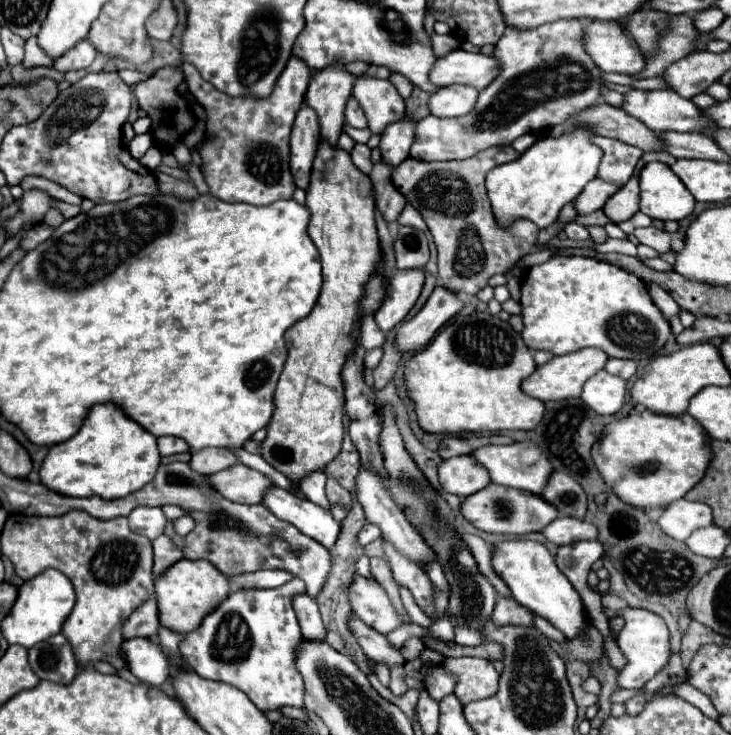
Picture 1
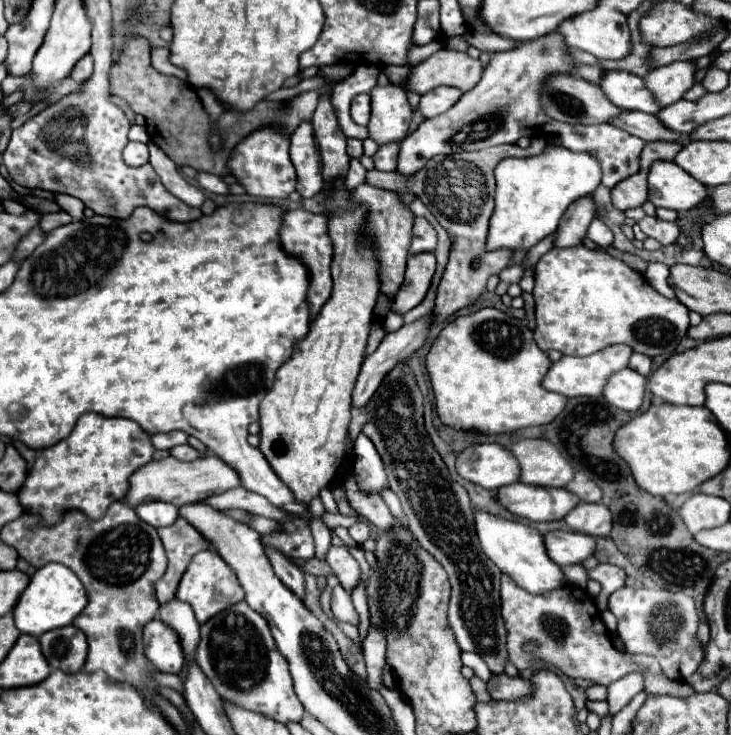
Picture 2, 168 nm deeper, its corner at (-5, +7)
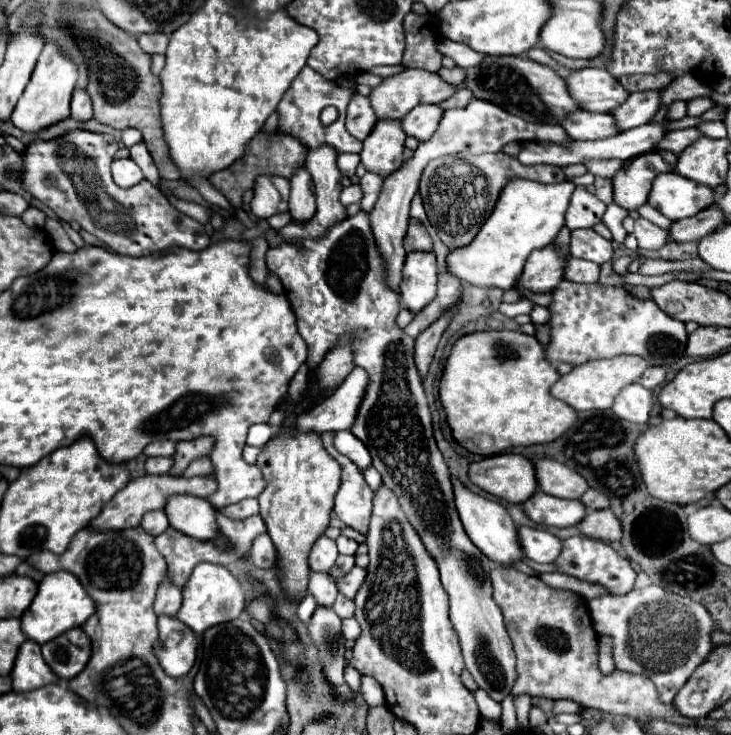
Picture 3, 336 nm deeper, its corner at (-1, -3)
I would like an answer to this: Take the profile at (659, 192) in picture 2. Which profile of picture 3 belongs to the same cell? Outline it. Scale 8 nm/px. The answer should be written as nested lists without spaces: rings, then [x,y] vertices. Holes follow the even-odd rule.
[[[662,173],[654,179],[648,203],[670,221],[694,217],[704,207],[714,205],[714,189],[702,187],[678,173]]]

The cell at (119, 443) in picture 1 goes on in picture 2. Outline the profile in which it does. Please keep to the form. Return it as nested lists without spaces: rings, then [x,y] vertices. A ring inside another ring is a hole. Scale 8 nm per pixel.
[[[86,413],[78,419],[70,437],[38,453],[24,485],[18,489],[18,499],[24,511],[42,515],[46,525],[54,525],[70,509],[80,509],[90,519],[100,519],[110,503],[126,497],[130,475],[144,467],[154,451],[150,433],[142,431],[136,421]]]

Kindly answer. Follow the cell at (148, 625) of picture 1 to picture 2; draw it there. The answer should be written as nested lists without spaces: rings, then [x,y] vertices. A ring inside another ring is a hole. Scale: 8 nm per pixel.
[[[180,517],[174,525],[158,529],[158,533],[168,557],[168,567],[164,577],[156,581],[156,597],[158,603],[164,605],[164,601],[174,599],[180,577],[186,571],[190,559],[198,551],[208,549],[208,541],[184,517]]]

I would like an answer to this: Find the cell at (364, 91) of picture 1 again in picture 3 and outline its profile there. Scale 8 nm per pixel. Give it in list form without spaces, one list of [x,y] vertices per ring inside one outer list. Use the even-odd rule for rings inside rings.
[[[378,121],[360,153],[366,171],[388,177],[404,163],[404,131],[400,121]]]

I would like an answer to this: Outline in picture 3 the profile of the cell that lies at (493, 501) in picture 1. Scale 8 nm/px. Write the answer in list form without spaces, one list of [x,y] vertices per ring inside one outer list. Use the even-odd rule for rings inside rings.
[[[542,491],[524,503],[524,511],[534,523],[546,527],[572,527],[586,517],[586,507],[582,501],[554,499]]]

